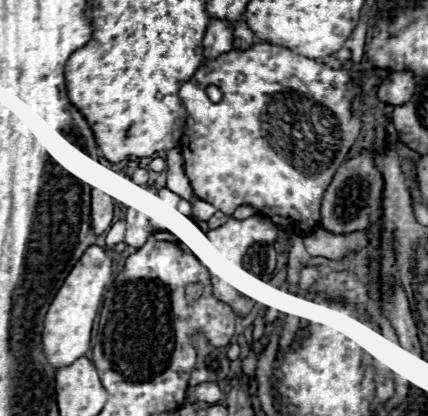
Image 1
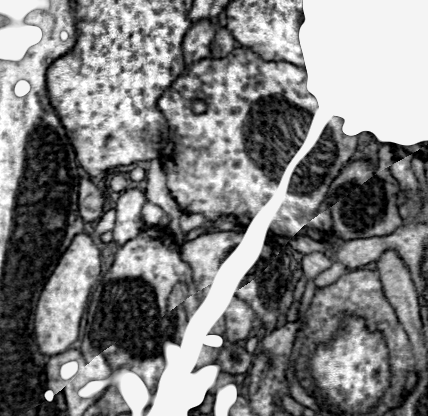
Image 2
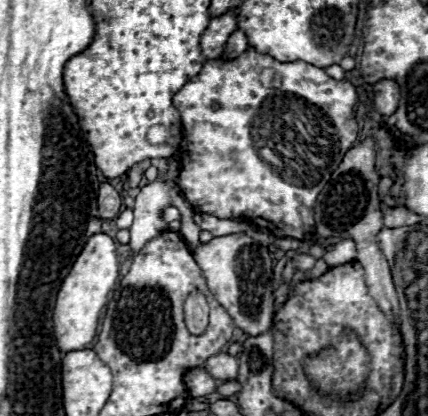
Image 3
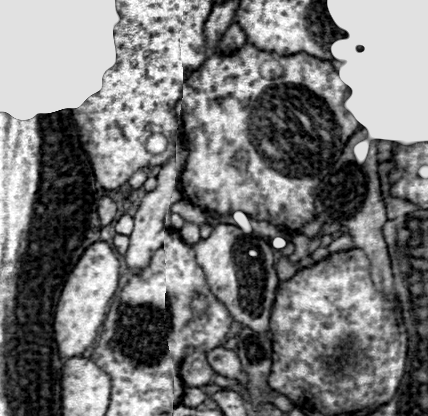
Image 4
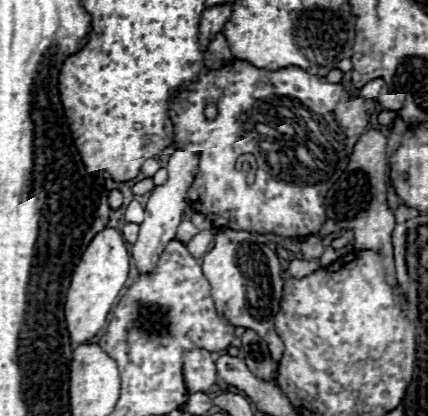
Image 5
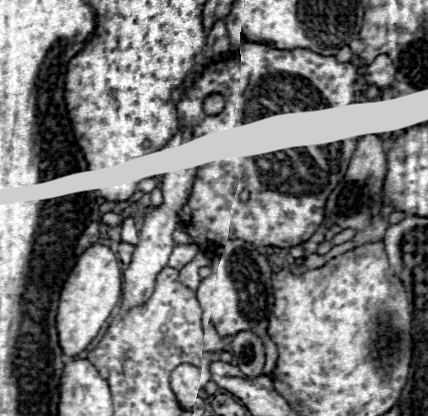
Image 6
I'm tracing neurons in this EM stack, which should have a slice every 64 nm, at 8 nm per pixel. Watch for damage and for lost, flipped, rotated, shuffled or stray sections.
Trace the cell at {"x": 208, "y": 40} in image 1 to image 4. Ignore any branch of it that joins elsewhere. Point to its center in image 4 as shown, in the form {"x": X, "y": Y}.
{"x": 223, "y": 14}

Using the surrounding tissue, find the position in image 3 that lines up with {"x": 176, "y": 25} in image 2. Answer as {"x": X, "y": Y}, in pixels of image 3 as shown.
{"x": 193, "y": 25}

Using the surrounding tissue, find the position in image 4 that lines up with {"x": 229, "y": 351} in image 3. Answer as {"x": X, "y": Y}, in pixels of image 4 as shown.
{"x": 230, "y": 342}

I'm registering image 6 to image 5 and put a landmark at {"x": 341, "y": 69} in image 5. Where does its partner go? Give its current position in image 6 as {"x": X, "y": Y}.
{"x": 348, "y": 48}

